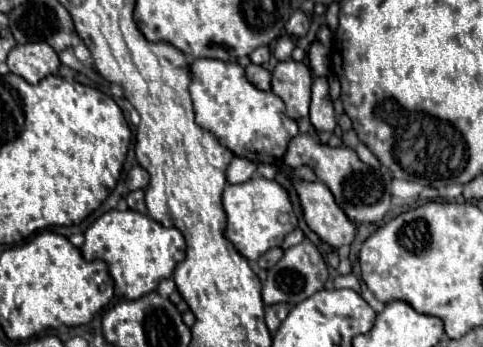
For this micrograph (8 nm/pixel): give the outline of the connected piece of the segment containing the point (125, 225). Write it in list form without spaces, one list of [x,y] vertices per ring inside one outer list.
[[[111,209],[107,213],[103,213],[85,231],[85,243],[81,247],[81,255],[87,261],[93,261],[93,259],[105,261],[107,267],[109,267],[109,271],[111,271],[111,277],[115,281],[115,287],[121,291],[121,295],[127,297],[127,299],[139,299],[139,297],[155,291],[157,285],[159,285],[159,281],[171,277],[175,265],[185,259],[185,239],[183,239],[183,235],[181,235],[179,229],[175,229],[175,227],[163,227],[161,223],[157,223],[155,219],[151,219],[149,215],[141,215],[139,211],[131,211],[131,209],[127,209],[127,211]]]

